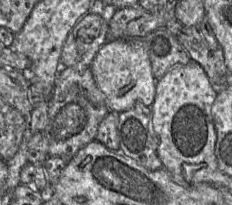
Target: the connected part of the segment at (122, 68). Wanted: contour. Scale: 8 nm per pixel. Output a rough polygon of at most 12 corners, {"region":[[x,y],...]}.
{"region":[[142,38],[107,40],[90,69],[110,111],[153,104]]}

